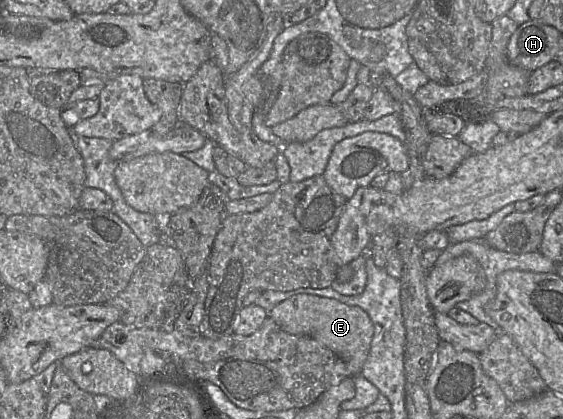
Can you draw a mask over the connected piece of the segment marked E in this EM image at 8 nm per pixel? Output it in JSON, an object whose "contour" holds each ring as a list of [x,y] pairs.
{"contour":[[[298,294],[276,305],[269,316],[286,333],[315,339],[344,361],[352,376],[359,375],[369,354],[374,326],[360,307],[311,294]]]}

